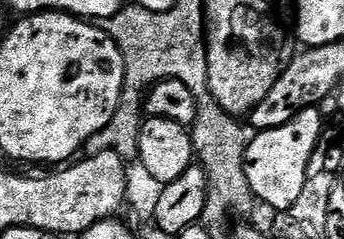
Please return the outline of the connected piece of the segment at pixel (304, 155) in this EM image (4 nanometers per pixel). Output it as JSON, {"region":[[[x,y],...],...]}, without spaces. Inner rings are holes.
{"region":[[[317,107],[304,108],[297,116],[290,118],[290,122],[265,132],[257,131],[249,139],[245,152],[245,172],[257,201],[269,203],[277,212],[284,212],[298,202],[302,186],[306,186],[310,158],[325,127],[326,121]]]}

